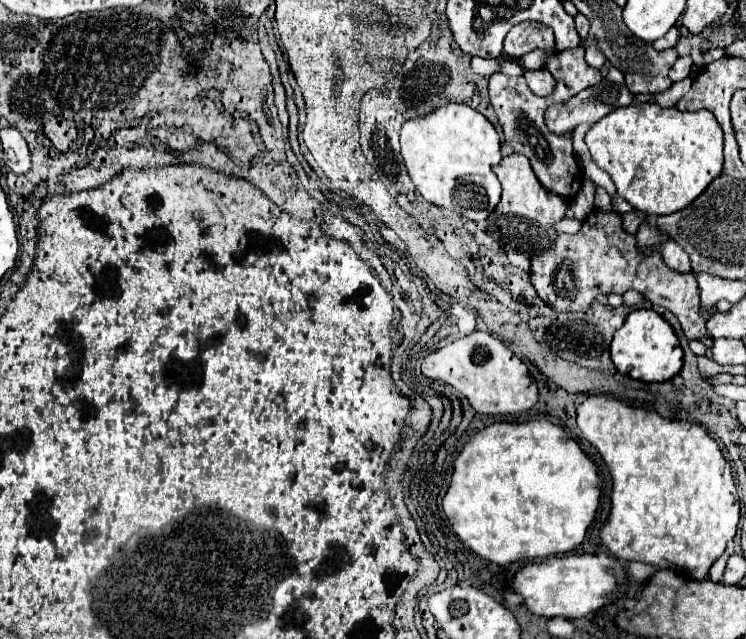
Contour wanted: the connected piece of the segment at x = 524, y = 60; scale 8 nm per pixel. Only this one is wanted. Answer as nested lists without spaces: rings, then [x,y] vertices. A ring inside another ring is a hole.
[[[534,49],[533,51],[521,56],[519,59],[521,61],[522,68],[535,70],[544,68],[549,54],[542,49]]]

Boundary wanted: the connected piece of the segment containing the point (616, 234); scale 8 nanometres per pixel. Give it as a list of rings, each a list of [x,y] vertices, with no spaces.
[[[594,209],[576,235],[558,237],[550,247],[546,247],[546,251],[534,251],[534,255],[530,255],[530,281],[536,295],[554,311],[588,311],[598,295],[622,295],[634,289],[650,303],[672,311],[690,341],[710,337],[706,331],[706,319],[716,313],[716,307],[712,305],[702,313],[696,275],[670,269],[662,259],[658,243],[652,245],[652,251],[654,253],[650,255],[642,253],[636,235],[622,229],[618,213],[602,213]]]

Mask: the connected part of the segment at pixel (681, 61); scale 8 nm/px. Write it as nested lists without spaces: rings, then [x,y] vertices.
[[[686,55],[686,57],[678,57],[678,61],[672,65],[670,69],[670,79],[672,81],[682,81],[690,75],[692,71],[692,59]]]

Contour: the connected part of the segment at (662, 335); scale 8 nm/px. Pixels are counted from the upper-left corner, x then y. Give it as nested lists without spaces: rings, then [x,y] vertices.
[[[652,309],[632,311],[626,317],[624,325],[614,333],[610,351],[612,361],[620,373],[646,383],[672,379],[682,369],[682,357],[684,357],[684,351],[672,325]]]

